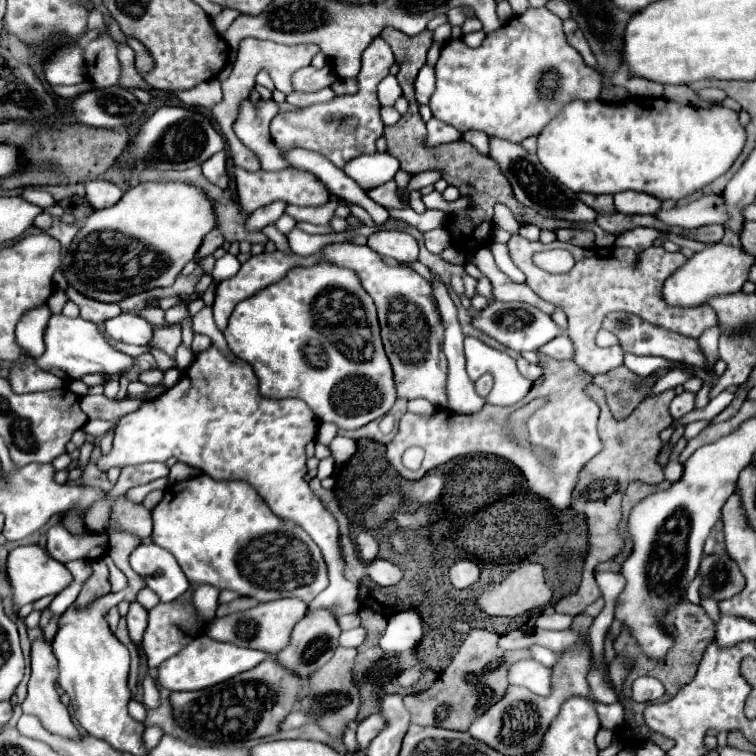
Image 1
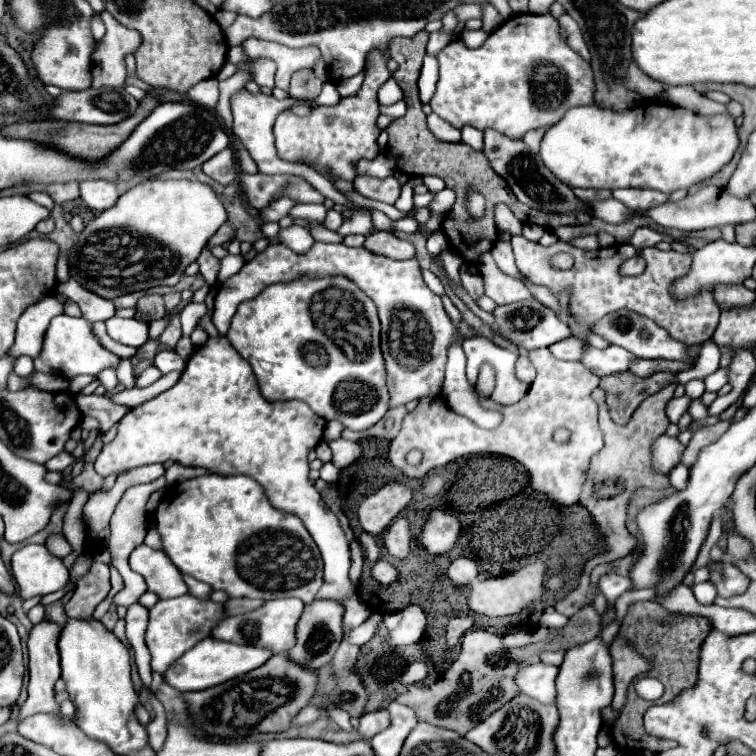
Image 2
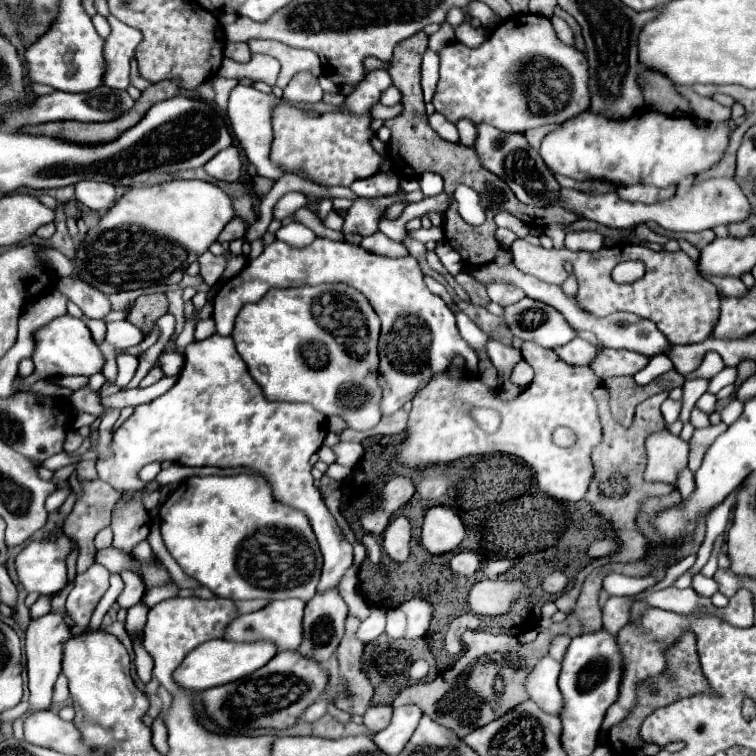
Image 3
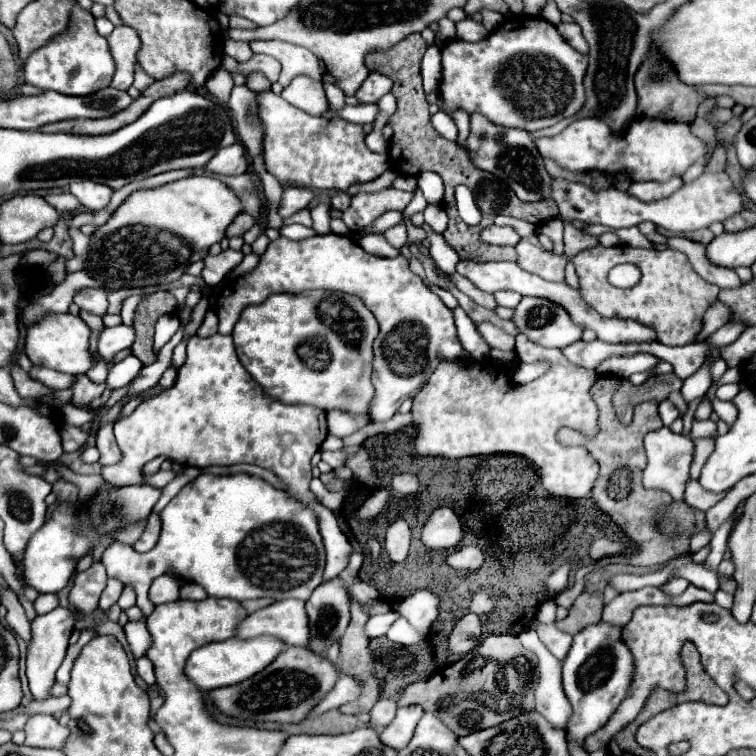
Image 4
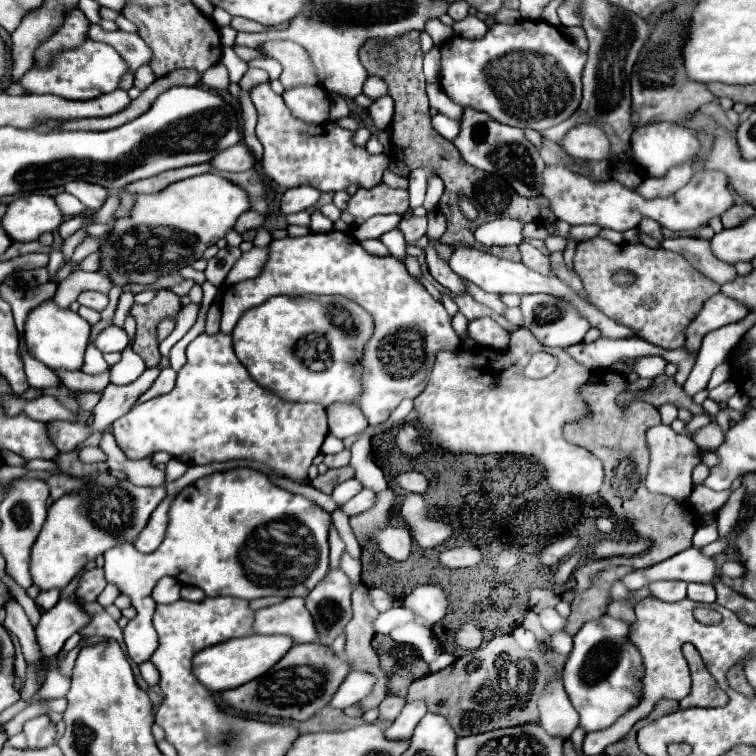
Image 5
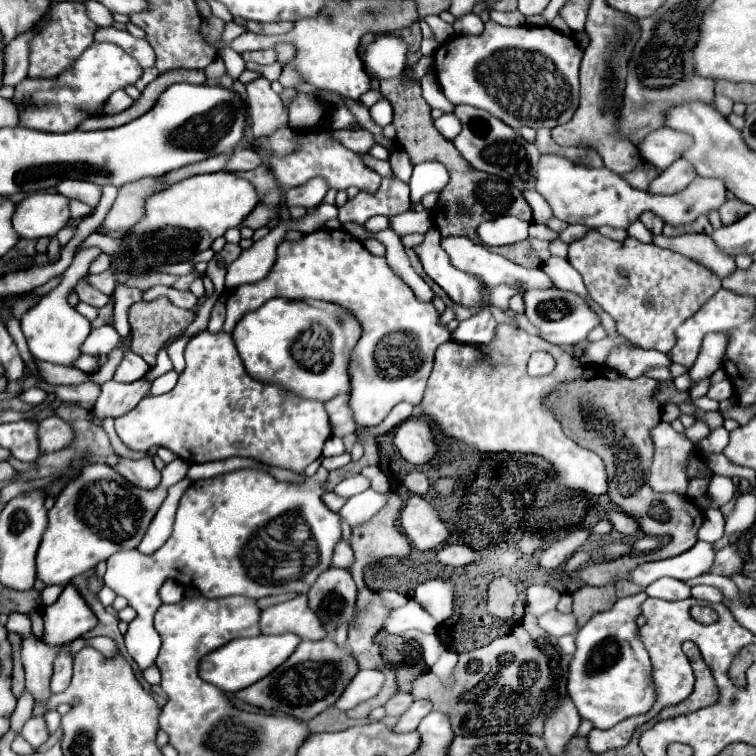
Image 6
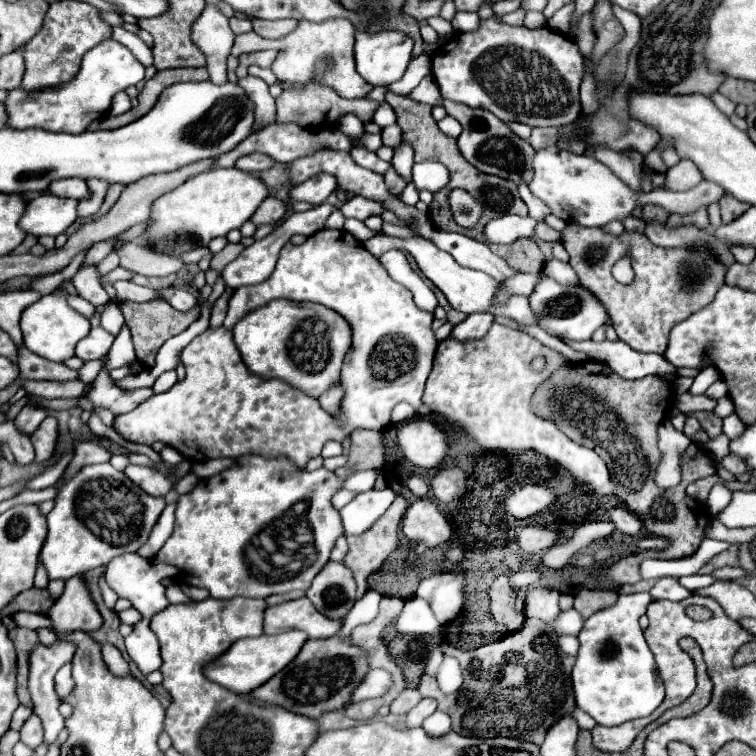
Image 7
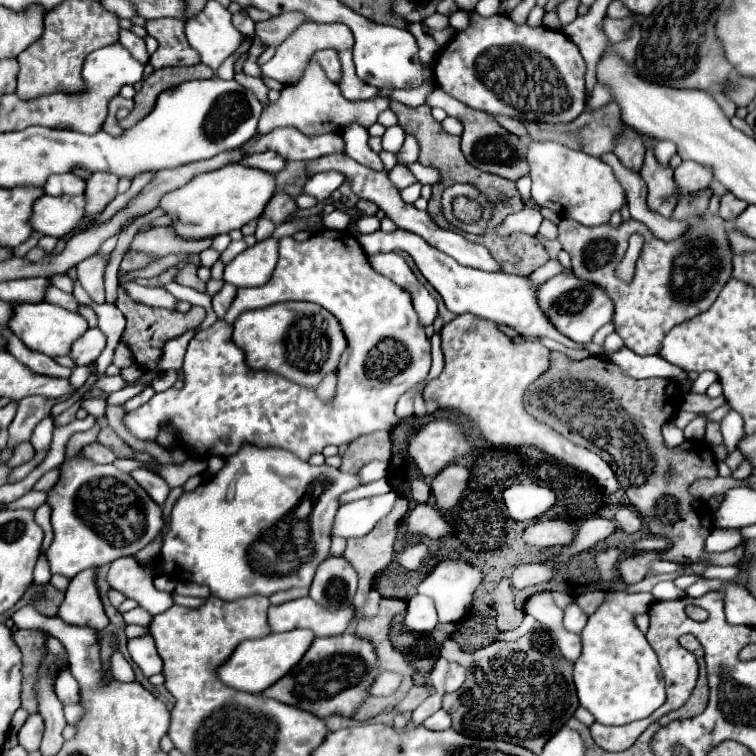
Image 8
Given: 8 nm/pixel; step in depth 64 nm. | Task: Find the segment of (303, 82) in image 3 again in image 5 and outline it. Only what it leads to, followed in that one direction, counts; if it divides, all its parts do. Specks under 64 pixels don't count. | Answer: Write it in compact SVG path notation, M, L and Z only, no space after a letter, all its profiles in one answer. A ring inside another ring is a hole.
M300 86L300 88L292 88L286 90L284 94L284 102L290 108L290 112L304 122L314 122L314 124L322 124L328 120L328 96L320 86Z

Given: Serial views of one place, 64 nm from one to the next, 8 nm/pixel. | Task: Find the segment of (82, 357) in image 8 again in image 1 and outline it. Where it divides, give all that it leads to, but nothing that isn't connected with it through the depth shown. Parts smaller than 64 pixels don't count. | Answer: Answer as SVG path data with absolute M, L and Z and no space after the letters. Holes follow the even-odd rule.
M120 314L112 320L108 320L104 326L106 326L106 332L120 342L146 342L146 344L150 344L150 340L152 340L152 324L148 324L140 316Z

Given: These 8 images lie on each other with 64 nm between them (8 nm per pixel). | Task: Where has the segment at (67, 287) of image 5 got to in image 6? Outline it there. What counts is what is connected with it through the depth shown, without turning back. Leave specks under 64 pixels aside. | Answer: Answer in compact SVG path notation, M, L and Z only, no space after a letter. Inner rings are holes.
M106 270L102 274L86 274L88 280L92 280L92 284L96 288L100 288L104 294L112 294L116 282L126 282L132 274L130 272L122 272L122 270Z

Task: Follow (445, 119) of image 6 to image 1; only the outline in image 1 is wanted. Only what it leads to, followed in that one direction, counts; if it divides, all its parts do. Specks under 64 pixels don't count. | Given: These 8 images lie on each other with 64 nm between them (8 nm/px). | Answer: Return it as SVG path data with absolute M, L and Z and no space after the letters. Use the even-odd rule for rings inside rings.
M434 116L428 120L428 146L456 142L460 138L462 138L462 134L456 128L452 128L450 124L446 124Z

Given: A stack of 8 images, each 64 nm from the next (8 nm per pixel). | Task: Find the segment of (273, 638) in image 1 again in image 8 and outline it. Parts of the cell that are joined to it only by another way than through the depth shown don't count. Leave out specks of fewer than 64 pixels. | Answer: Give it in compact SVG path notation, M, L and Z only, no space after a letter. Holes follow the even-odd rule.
M310 596L284 602L280 606L270 606L268 622L272 632L286 632L294 628L308 628L316 636L336 636L348 630L356 616L356 608L326 608L316 604Z

